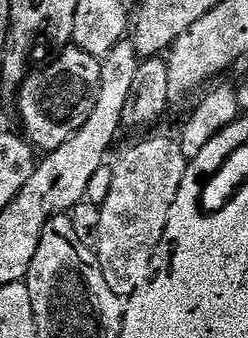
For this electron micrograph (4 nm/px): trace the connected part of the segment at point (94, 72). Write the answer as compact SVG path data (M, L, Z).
M74 46L66 47L52 63L25 74L19 84L20 119L24 122L25 140L42 153L55 151L84 124L86 112L94 102L94 88L101 77L99 58Z

